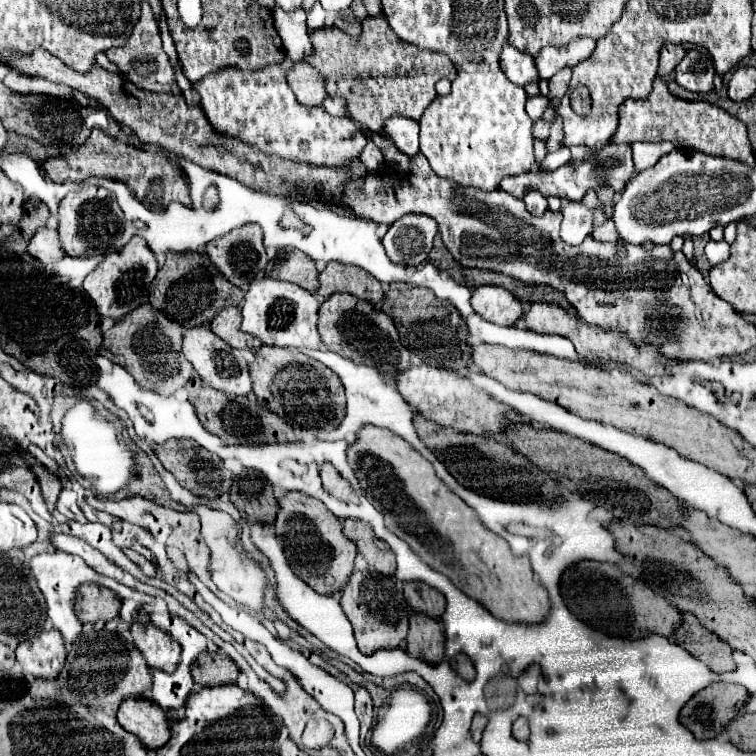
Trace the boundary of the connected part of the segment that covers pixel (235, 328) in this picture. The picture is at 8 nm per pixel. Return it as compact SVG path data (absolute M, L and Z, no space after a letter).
M225 307L211 321L211 331L235 349L255 349L255 337L241 331L241 307Z

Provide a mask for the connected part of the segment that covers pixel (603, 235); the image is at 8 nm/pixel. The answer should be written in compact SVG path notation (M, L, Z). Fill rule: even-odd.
M607 221L603 227L597 227L597 229L593 231L593 237L595 237L597 241L617 241L617 239L619 239L613 221Z

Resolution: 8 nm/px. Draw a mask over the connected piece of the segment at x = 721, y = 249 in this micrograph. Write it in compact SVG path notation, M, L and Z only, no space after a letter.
M711 239L707 243L707 247L705 247L705 255L707 255L711 265L717 265L717 263L721 263L721 261L725 261L729 257L729 243Z

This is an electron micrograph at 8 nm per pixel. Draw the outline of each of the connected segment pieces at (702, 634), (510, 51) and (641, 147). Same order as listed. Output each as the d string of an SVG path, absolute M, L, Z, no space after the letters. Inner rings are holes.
M683 613L681 625L673 631L673 639L681 647L685 647L691 655L695 655L705 665L709 665L711 671L715 671L715 673L725 673L725 671L735 669L735 663L731 659L733 649L727 643L723 643L721 639L717 639L717 635L713 635L713 631L705 629L697 621L697 617L693 617L689 613Z
M505 45L505 49L501 51L501 65L505 75L509 75L509 79L515 85L529 85L533 81L537 81L537 65L535 59L527 53L517 51L515 47Z
M635 143L633 145L633 165L635 165L635 171L643 171L643 169L653 167L663 155L667 155L671 151L673 151L671 143L659 143L659 145Z

